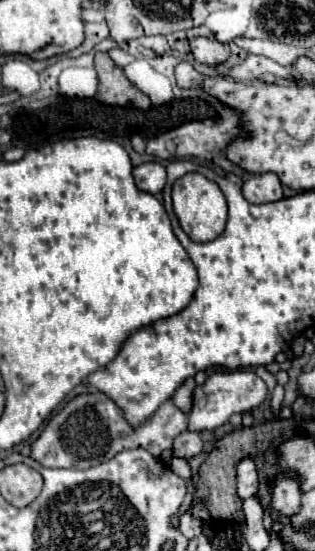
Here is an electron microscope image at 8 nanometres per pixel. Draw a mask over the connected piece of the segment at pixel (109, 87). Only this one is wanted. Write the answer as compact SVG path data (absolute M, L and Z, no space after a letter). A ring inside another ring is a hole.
M105 52L95 54L95 68L99 76L99 92L95 98L99 102L111 106L135 106L139 110L151 108L149 96L133 86L125 78L123 68L117 66Z

